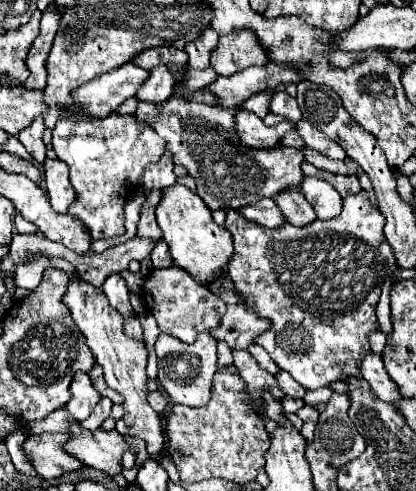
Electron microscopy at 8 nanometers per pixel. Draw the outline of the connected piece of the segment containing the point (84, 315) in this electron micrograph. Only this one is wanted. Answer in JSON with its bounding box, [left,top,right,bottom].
[64,283,164,459]

